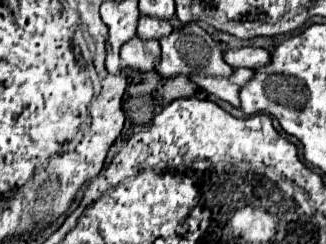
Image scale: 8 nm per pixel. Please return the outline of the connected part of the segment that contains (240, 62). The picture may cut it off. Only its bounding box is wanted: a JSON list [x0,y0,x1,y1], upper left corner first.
[224,48,270,68]

